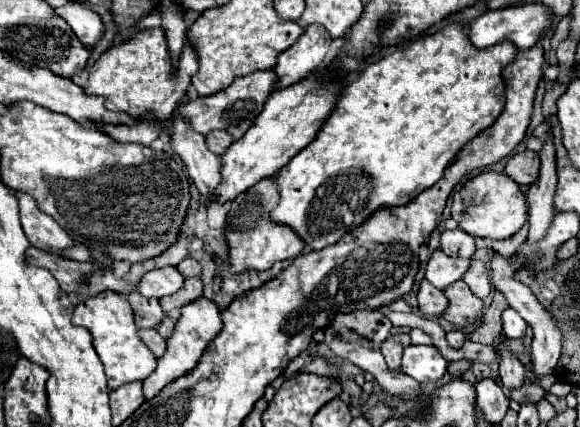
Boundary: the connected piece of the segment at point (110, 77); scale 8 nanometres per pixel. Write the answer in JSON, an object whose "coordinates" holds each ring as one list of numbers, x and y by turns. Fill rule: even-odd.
{"coordinates":[[140,28,118,46,108,48,90,68,88,84,84,86,86,94,98,94,106,98,106,108,114,112,128,112,132,118,144,118,146,112,152,112,158,122,170,118,178,102,186,96,190,88,190,78,198,70,196,48,186,40,180,54,178,68,172,66,172,56,166,48,164,28]]}

